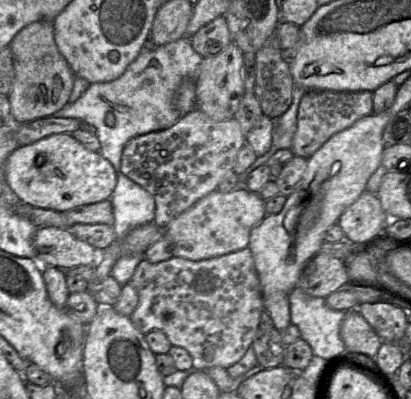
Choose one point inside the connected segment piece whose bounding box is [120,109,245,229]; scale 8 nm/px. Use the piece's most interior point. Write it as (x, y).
(178, 166)

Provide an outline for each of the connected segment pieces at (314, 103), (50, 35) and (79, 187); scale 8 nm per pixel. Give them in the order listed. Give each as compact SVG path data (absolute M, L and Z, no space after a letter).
M306 91L299 104L297 128L292 139L290 150L294 156L308 159L334 134L351 127L358 120L372 113L373 93L370 91Z
M53 20L33 22L21 29L12 39L14 82L8 100L11 120L28 123L51 117L69 103L75 75L59 52L54 40Z
M57 133L32 144L20 146L3 166L6 187L23 202L33 207L66 212L110 198L117 174L112 164L99 152L86 149L71 133Z

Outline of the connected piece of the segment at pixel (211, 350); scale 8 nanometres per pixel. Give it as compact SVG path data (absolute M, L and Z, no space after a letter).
M248 247L236 252L205 260L192 261L173 256L168 260L151 263L142 258L129 281L137 290L139 302L130 315L133 325L143 334L161 331L172 346L186 350L192 358L192 369L211 367L227 369L238 362L251 346L264 309L263 293Z

